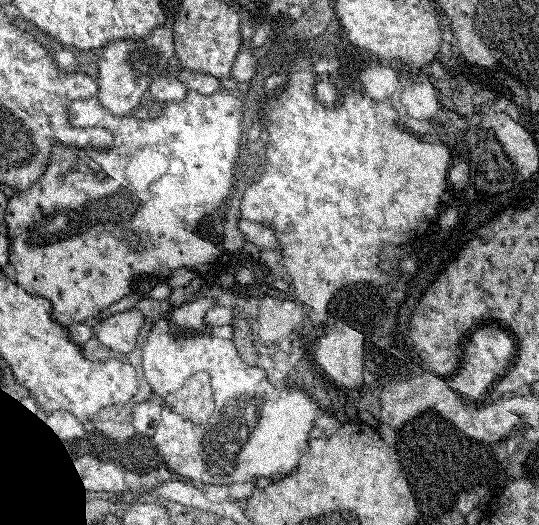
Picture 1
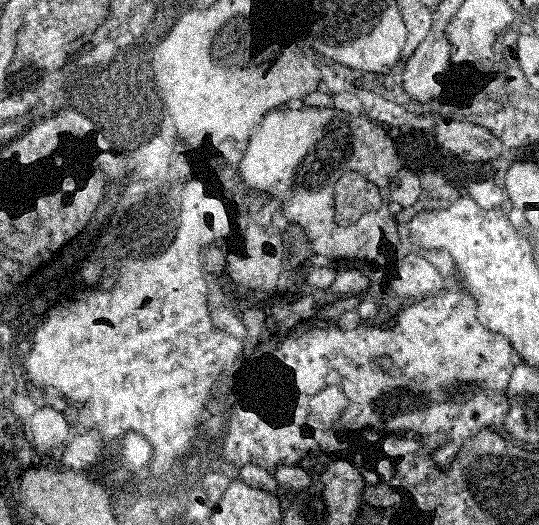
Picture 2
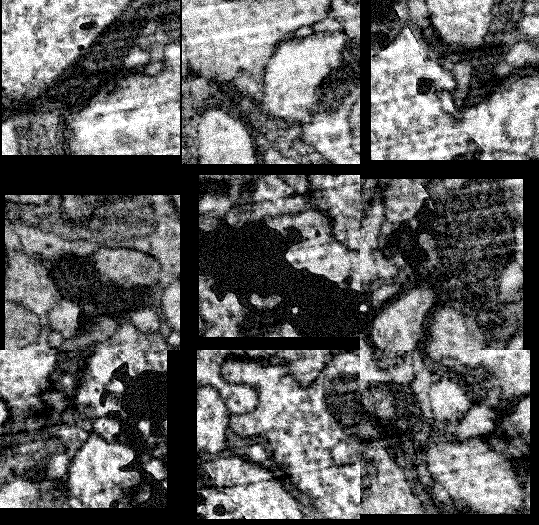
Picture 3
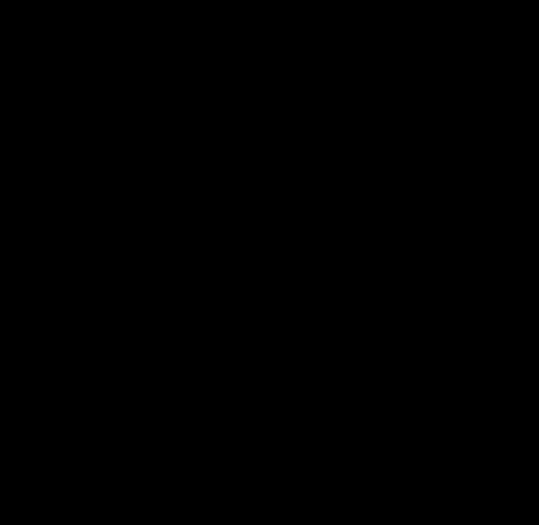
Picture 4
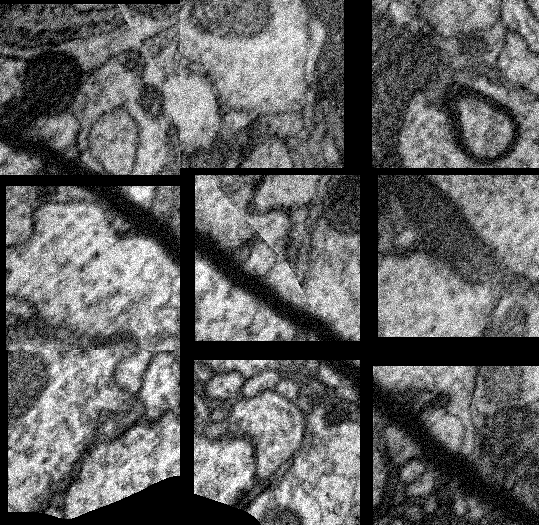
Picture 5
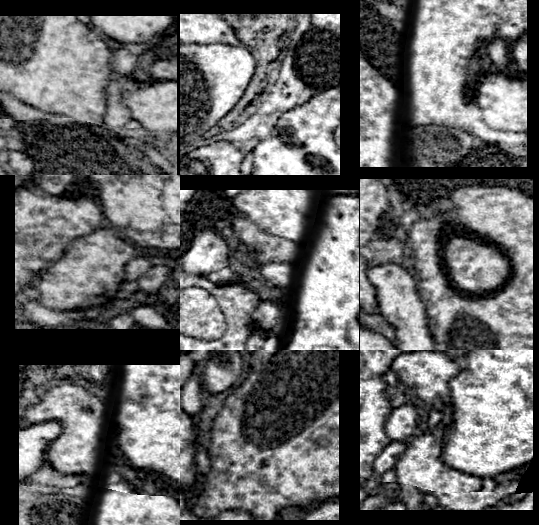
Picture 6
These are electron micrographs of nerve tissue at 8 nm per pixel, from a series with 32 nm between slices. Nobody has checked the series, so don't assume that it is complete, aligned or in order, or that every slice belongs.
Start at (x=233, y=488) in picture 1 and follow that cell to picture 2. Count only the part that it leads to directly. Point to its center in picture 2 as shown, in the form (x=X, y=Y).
(x=317, y=99)

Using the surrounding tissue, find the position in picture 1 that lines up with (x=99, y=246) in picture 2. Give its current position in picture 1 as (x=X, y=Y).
(x=398, y=285)

